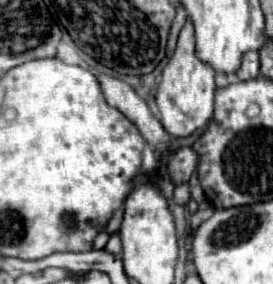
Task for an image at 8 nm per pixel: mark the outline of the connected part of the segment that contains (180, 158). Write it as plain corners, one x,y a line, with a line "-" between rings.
179,148
179,150
169,158
169,162
167,162
171,182
173,182
175,186
189,182
193,170
197,168
197,162
199,162
199,156
193,152
193,148

